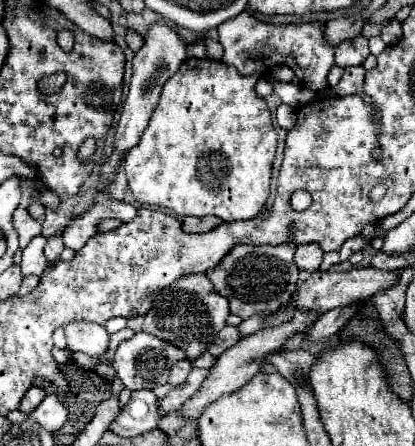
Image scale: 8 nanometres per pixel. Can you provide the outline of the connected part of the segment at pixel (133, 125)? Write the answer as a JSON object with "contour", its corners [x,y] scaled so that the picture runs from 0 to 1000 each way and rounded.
{"contour":[[[369,54],[354,67],[349,99],[345,99],[345,108],[320,130],[320,175],[316,175],[316,188],[311,188],[311,215],[306,215],[306,229],[296,238],[292,269],[282,278],[277,341],[243,372],[243,395],[248,399],[263,399],[267,404],[277,395],[287,354],[296,354],[296,345],[311,336],[311,327],[325,327],[335,318],[335,309],[340,309],[340,300],[345,300],[345,291],[354,283],[359,256],[369,251],[369,238],[378,233],[378,220],[388,211],[388,193],[431,157],[431,148],[436,148],[436,139],[446,130],[451,130],[446,126],[446,99],[436,94],[436,85],[412,63],[402,63],[398,54]]]}

